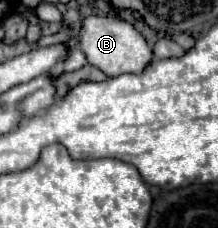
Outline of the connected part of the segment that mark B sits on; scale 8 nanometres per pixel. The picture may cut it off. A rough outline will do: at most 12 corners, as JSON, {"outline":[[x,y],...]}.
{"outline":[[85,18],[79,48],[109,78],[141,74],[153,50],[129,22]]}

